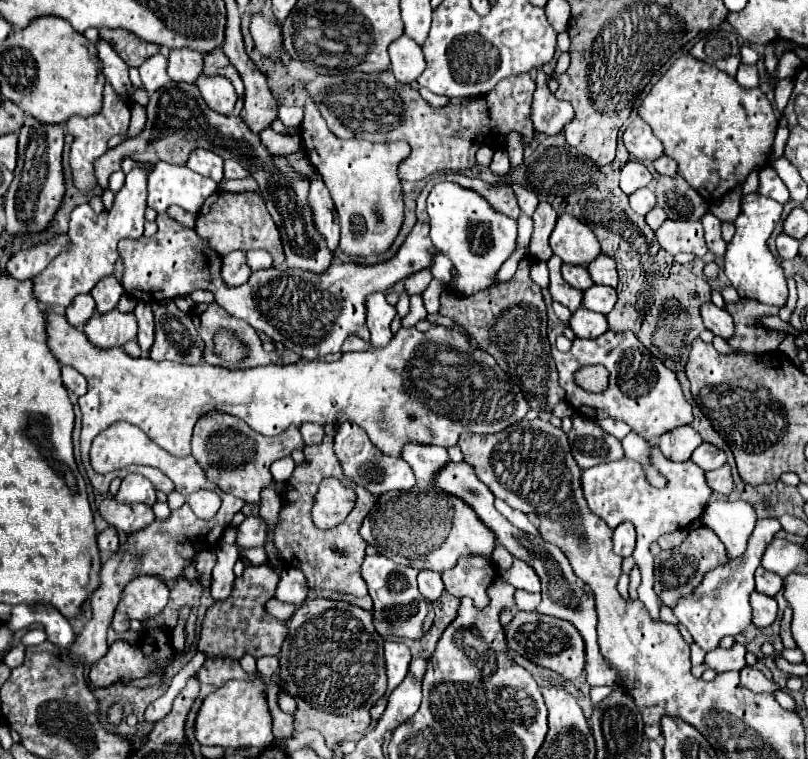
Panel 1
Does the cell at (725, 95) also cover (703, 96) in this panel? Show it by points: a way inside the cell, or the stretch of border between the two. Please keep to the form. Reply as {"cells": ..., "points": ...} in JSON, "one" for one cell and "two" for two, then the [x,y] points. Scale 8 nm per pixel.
{"cells":"one","points":[[714,97]]}

